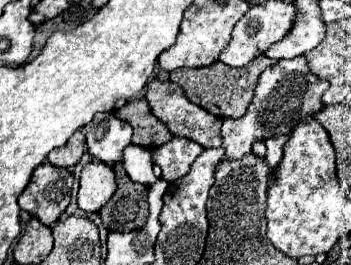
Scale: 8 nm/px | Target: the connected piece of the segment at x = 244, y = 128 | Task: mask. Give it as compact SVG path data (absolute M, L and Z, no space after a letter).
M304 57L296 59L280 59L276 65L268 67L256 87L254 97L248 105L248 111L240 119L224 117L222 119L222 147L226 149L224 159L236 161L252 153L252 145L256 141L266 141L276 135L288 135L298 123L308 121L308 117L316 115L324 105L320 101L322 93L328 89L328 81L320 81L306 65Z

